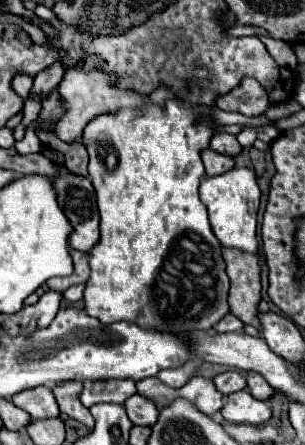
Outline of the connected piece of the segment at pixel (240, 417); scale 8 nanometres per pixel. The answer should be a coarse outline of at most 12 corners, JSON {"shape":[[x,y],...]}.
{"shape":[[246,389],[230,393],[222,415],[230,423],[264,423],[272,417],[266,401]]}

